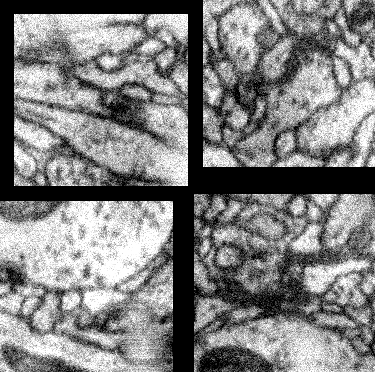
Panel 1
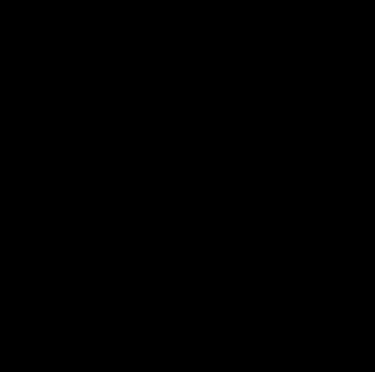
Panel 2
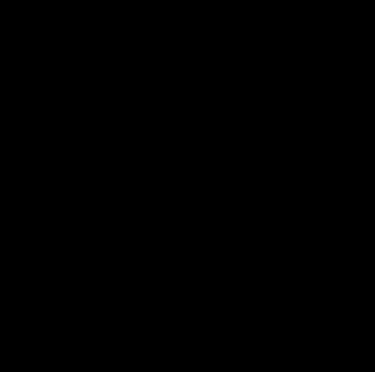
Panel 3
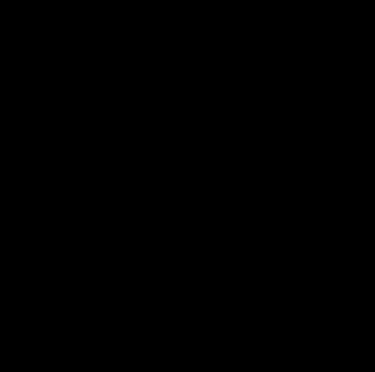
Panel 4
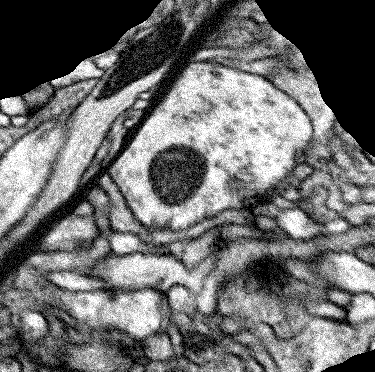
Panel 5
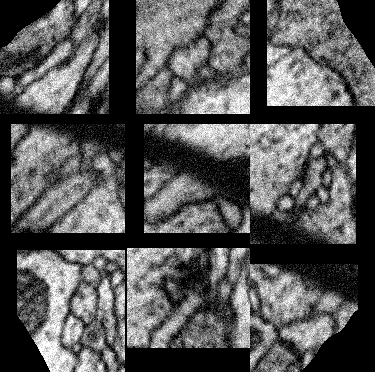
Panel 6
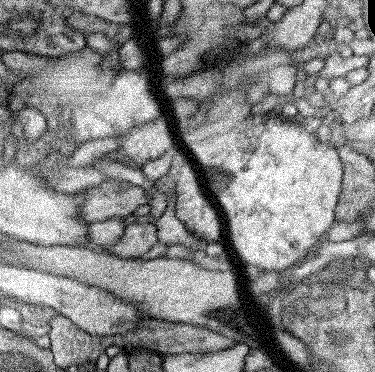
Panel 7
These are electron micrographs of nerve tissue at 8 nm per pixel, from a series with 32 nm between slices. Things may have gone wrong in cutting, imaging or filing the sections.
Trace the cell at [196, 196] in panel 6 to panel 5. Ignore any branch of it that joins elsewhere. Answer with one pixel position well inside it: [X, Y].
[130, 271]

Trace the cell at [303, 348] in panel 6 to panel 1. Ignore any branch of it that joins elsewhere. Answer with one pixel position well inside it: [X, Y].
[218, 202]

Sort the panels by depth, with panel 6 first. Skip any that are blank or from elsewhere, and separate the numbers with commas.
6, 1, 5, 7

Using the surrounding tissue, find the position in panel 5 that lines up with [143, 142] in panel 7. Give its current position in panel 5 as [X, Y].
[130, 275]

